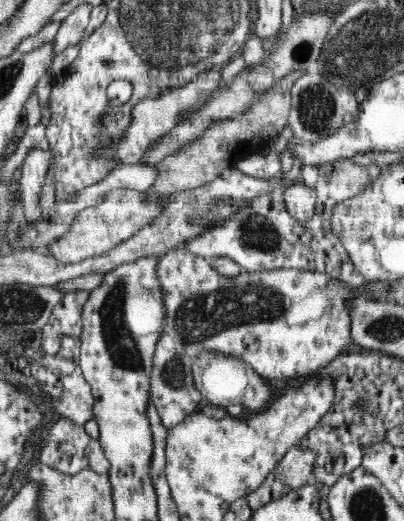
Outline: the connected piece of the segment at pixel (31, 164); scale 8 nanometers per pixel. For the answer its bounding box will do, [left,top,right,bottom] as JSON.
[18,150,50,224]

